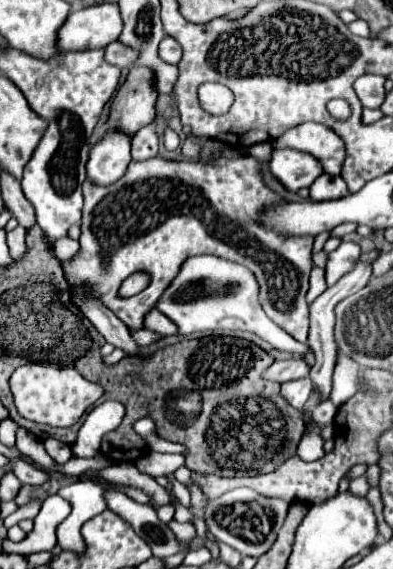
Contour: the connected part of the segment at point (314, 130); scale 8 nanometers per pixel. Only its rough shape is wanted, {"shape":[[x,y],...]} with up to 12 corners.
{"shape":[[301,123],[273,141],[305,151],[339,175],[345,147],[321,123]]}

